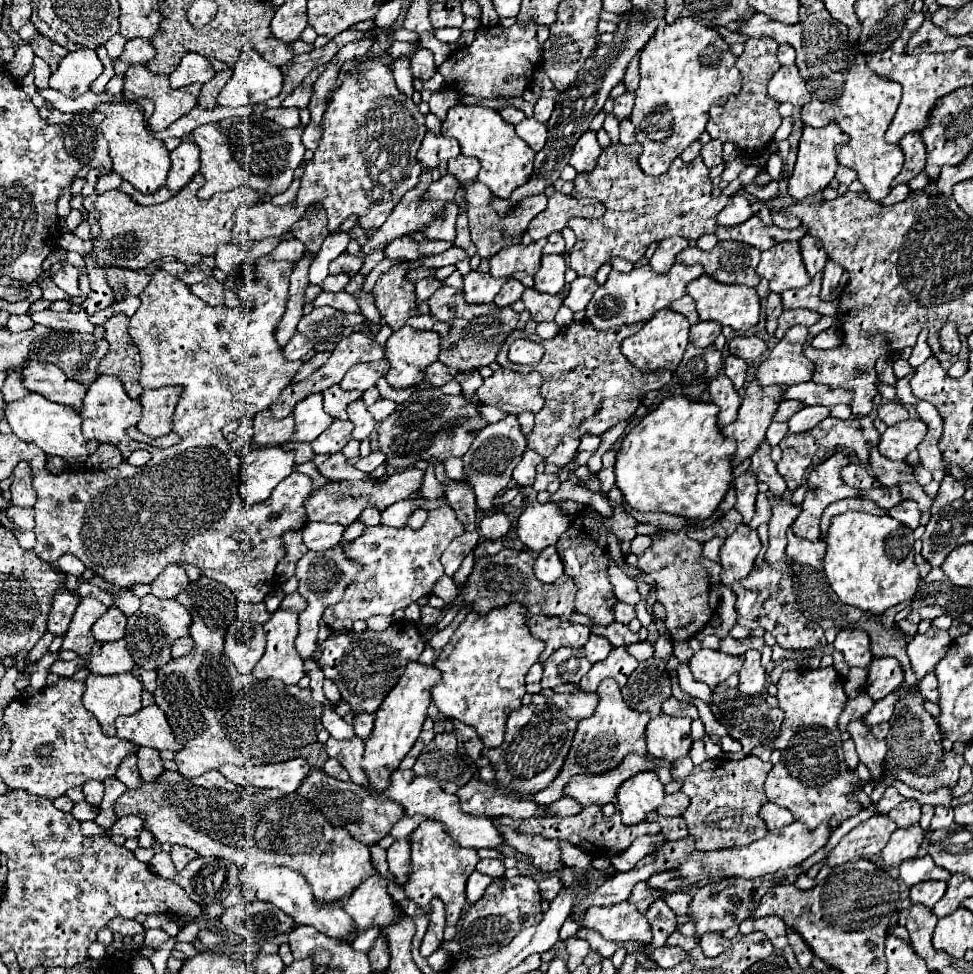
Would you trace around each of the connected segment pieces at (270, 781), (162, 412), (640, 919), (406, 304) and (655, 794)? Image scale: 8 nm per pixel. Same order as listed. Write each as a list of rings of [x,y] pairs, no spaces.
[[[302,758],[286,760],[278,764],[262,766],[236,766],[224,764],[218,768],[230,782],[244,788],[276,788],[282,792],[294,792],[300,782],[308,776],[310,764]]]
[[[162,386],[156,390],[144,390],[140,396],[144,412],[138,430],[152,438],[170,434],[172,414],[178,398],[180,398],[180,386]]]
[[[620,902],[620,904],[614,904],[614,906],[592,906],[584,912],[582,916],[582,928],[588,928],[588,930],[596,930],[602,934],[604,940],[614,940],[614,942],[650,942],[650,924],[646,922],[644,914],[640,914],[636,910],[636,906],[632,906],[630,902]]]
[[[392,268],[388,274],[384,274],[378,282],[376,282],[376,286],[374,286],[374,294],[376,294],[376,308],[380,310],[380,314],[382,314],[382,320],[392,328],[392,330],[400,330],[402,326],[406,326],[408,324],[408,318],[410,318],[410,312],[412,312],[412,308],[416,306],[416,308],[422,308],[424,312],[422,314],[430,315],[430,310],[428,310],[429,306],[420,306],[420,304],[416,304],[416,294],[414,294],[414,284],[412,282],[406,282],[404,280],[404,276],[406,276],[406,272],[408,270],[402,270],[402,268]]]
[[[646,770],[628,778],[616,792],[618,810],[626,826],[638,824],[646,818],[648,812],[656,810],[664,800],[664,784],[658,780],[658,774]]]

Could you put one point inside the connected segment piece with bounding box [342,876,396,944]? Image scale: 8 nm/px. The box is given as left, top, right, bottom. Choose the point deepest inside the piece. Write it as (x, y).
(370, 904)

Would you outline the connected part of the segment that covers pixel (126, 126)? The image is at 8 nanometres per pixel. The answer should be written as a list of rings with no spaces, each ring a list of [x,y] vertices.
[[[116,102],[116,104],[100,104],[100,112],[104,114],[100,130],[110,144],[110,158],[114,162],[114,172],[118,172],[138,192],[144,194],[152,194],[160,186],[164,186],[170,170],[170,156],[164,142],[152,138],[144,128],[142,120],[144,108],[136,102]]]

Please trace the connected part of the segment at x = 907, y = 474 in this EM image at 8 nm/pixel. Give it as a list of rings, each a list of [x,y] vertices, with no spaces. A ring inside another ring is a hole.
[[[878,448],[870,454],[870,468],[872,474],[878,478],[878,482],[884,488],[896,486],[900,490],[902,500],[914,500],[920,506],[920,512],[928,512],[932,508],[932,498],[924,492],[924,488],[918,484],[914,476],[914,468],[906,462],[892,462],[884,458]]]

